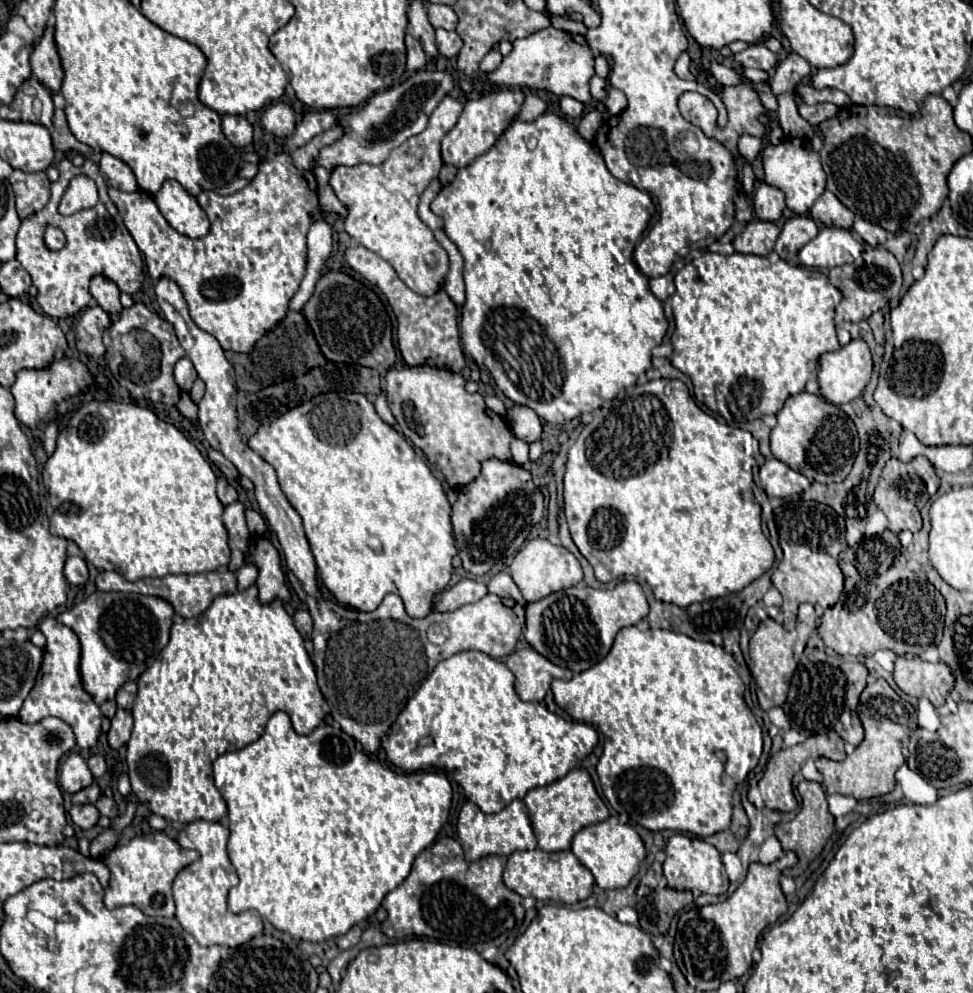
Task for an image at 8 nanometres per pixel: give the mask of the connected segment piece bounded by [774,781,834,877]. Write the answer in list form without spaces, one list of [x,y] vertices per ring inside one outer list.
[[[802,781],[802,783],[798,783],[798,793],[800,793],[800,797],[802,797],[800,813],[798,813],[790,823],[778,823],[778,825],[774,827],[774,833],[776,833],[776,837],[778,837],[778,841],[780,841],[780,845],[782,845],[782,849],[784,849],[784,851],[794,851],[794,853],[798,855],[798,865],[796,865],[794,869],[788,869],[788,871],[786,871],[786,875],[792,875],[792,877],[800,875],[802,869],[806,869],[808,863],[814,861],[814,859],[822,853],[826,841],[828,841],[830,835],[834,833],[834,817],[832,817],[830,811],[828,811],[826,793],[824,793],[824,789],[820,787],[820,783]]]

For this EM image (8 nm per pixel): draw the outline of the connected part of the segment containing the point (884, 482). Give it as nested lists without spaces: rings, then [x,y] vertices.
[[[924,455],[914,457],[908,463],[902,463],[892,457],[886,463],[886,467],[882,469],[882,475],[880,475],[880,481],[878,481],[876,493],[874,493],[874,503],[884,511],[884,515],[890,521],[888,529],[894,533],[904,531],[904,529],[908,529],[912,533],[920,531],[922,529],[920,509],[938,491],[938,485],[940,485],[940,479],[932,467],[932,463]]]

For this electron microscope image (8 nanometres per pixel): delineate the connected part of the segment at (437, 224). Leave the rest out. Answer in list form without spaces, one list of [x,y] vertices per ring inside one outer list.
[[[436,179],[436,181],[432,181],[432,183],[428,185],[428,189],[426,189],[426,191],[422,193],[422,197],[420,197],[418,215],[420,215],[420,219],[422,219],[430,229],[442,229],[442,227],[444,227],[442,217],[438,217],[438,215],[430,209],[430,203],[432,203],[432,199],[438,195],[440,189],[442,189],[442,187],[440,187],[440,183],[438,183],[438,179]]]

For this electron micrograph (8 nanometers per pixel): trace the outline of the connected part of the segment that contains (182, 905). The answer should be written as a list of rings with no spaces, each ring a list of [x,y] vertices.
[[[204,819],[188,823],[176,835],[176,843],[180,847],[196,849],[200,853],[200,861],[190,863],[188,867],[184,867],[178,873],[178,877],[174,879],[174,885],[172,885],[172,893],[174,893],[174,901],[176,901],[178,923],[202,947],[210,947],[210,945],[238,947],[262,931],[262,919],[260,919],[258,911],[244,911],[244,913],[236,915],[226,909],[226,891],[238,883],[238,875],[226,853],[228,837],[230,837],[230,831],[224,823],[204,821]]]

